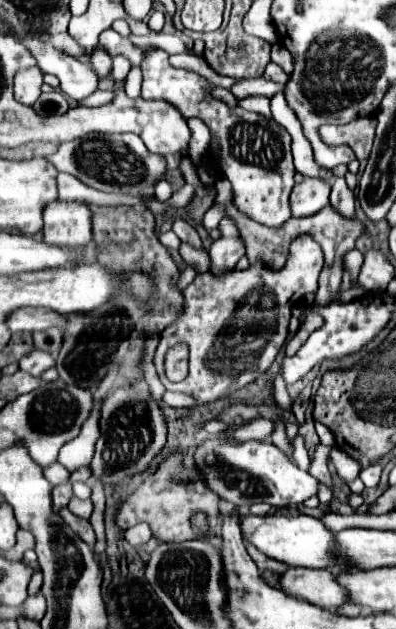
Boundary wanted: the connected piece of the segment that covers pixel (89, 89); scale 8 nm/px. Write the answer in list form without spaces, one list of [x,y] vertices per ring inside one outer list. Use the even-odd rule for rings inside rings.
[[[17,39],[19,43],[25,43],[27,49],[35,55],[39,61],[39,69],[43,73],[51,73],[59,79],[59,89],[75,99],[83,101],[89,97],[93,91],[97,91],[99,79],[95,77],[93,69],[73,57],[67,57],[67,53],[51,47],[49,43],[39,43],[39,39]]]

